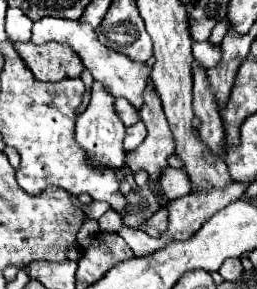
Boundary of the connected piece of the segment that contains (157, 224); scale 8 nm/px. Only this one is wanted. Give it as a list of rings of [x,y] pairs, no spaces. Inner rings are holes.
[[[167,208],[157,210],[149,220],[145,220],[145,224],[139,226],[143,232],[147,232],[149,236],[161,236],[167,228]]]

